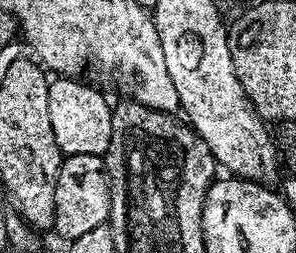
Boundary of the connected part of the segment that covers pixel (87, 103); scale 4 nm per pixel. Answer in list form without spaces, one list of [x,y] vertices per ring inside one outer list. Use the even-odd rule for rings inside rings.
[[[58,78],[51,83],[48,118],[52,118],[52,134],[56,134],[58,148],[66,156],[92,154],[105,157],[112,138],[112,104],[96,89],[80,81],[78,78]]]

